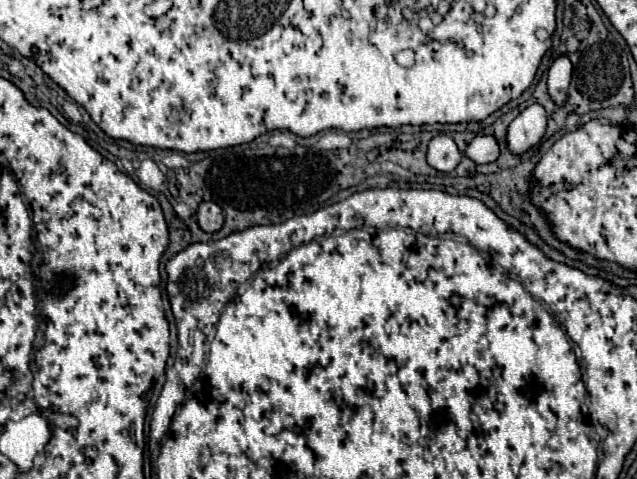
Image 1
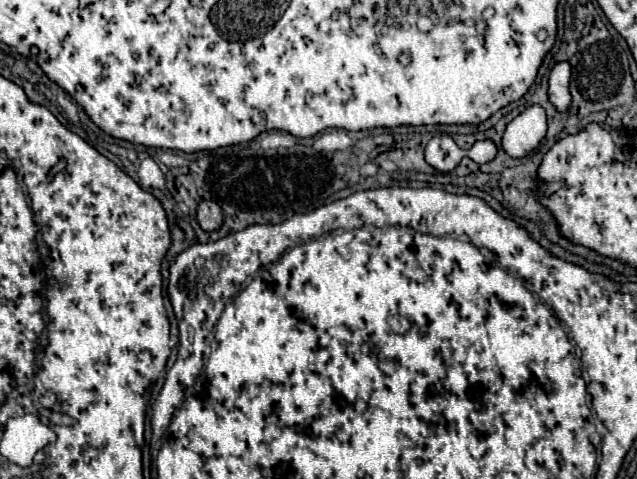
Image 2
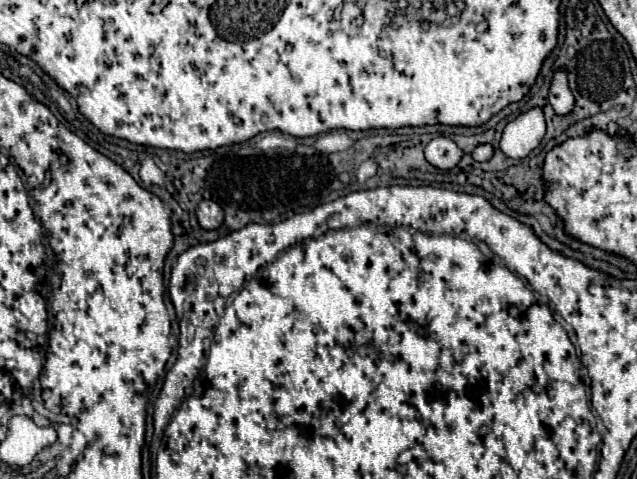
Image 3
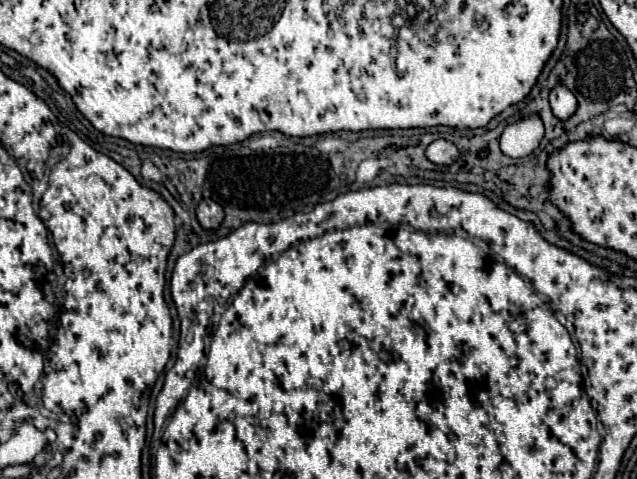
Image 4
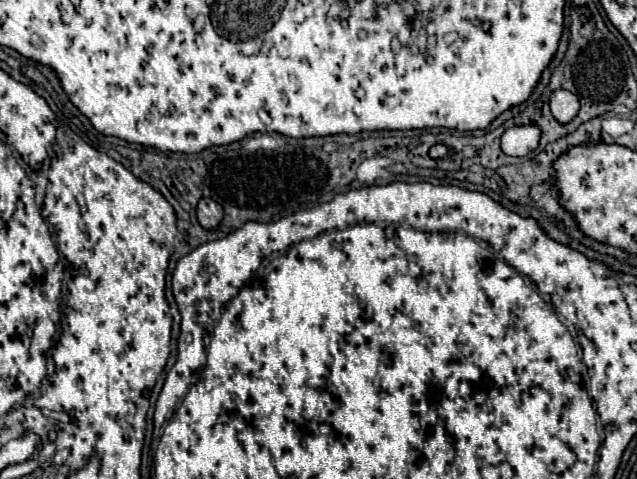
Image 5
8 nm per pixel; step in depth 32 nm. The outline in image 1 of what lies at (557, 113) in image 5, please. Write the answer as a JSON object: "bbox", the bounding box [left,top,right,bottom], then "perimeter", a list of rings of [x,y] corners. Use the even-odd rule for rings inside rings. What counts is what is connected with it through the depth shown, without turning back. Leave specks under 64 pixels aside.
{"bbox":[548,56,572,102],"perimeter":[[[560,56],[554,60],[554,64],[548,70],[548,92],[556,102],[566,100],[566,90],[572,76],[572,64],[566,56]]]}

